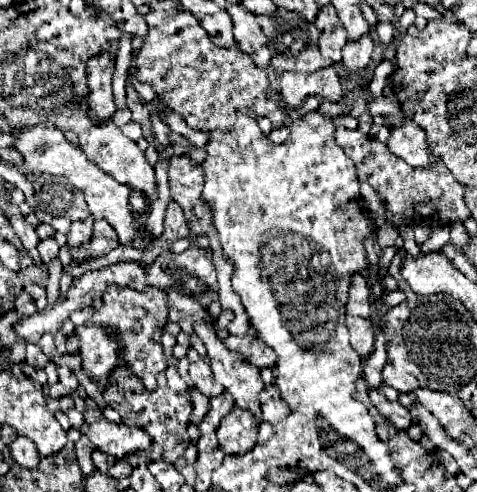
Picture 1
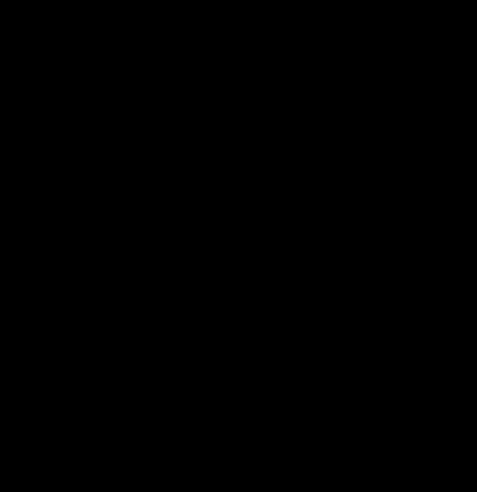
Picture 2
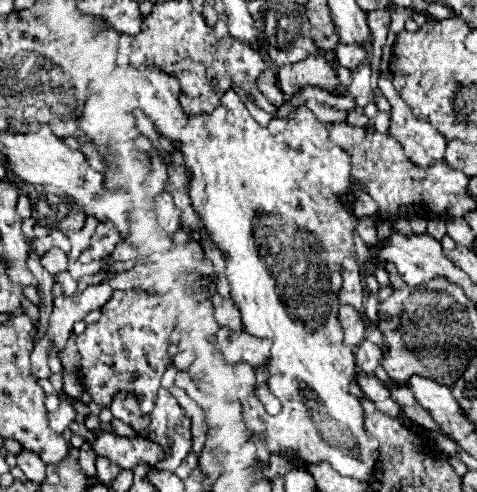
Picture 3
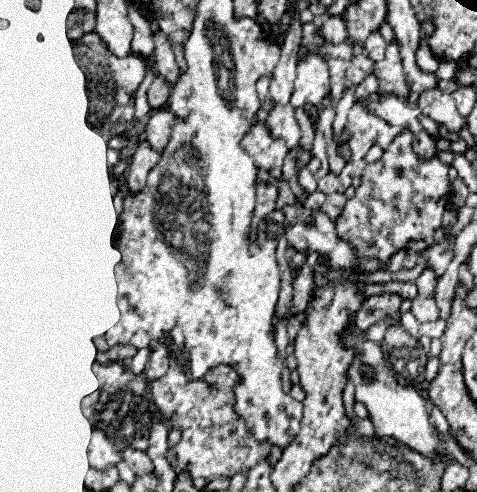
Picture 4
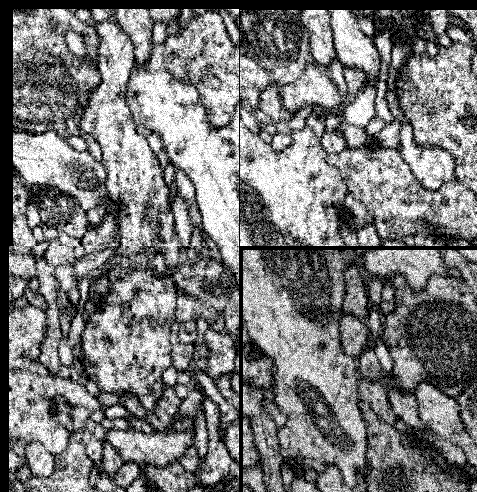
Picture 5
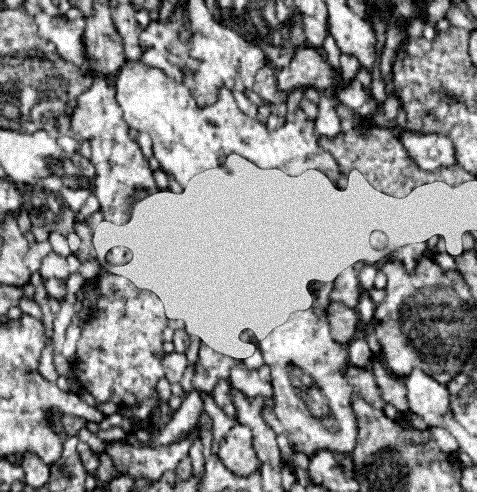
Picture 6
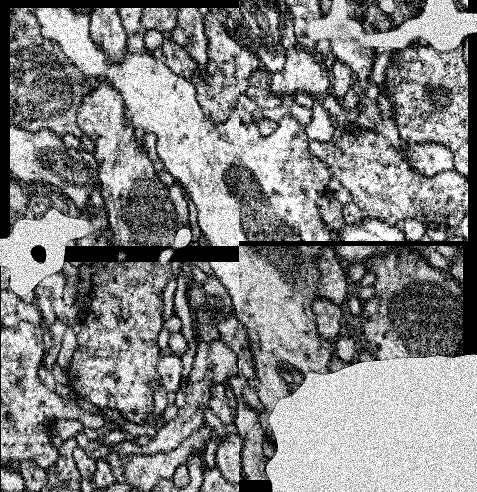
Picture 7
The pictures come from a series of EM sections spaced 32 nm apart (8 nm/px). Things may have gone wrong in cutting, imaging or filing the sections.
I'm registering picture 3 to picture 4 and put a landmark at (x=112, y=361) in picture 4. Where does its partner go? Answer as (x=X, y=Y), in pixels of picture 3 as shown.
(x=294, y=93)

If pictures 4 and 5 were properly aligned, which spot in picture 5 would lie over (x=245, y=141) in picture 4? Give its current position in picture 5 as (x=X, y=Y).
(x=273, y=361)

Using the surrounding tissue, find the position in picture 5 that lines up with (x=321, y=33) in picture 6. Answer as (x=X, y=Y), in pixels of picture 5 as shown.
(x=326, y=51)

